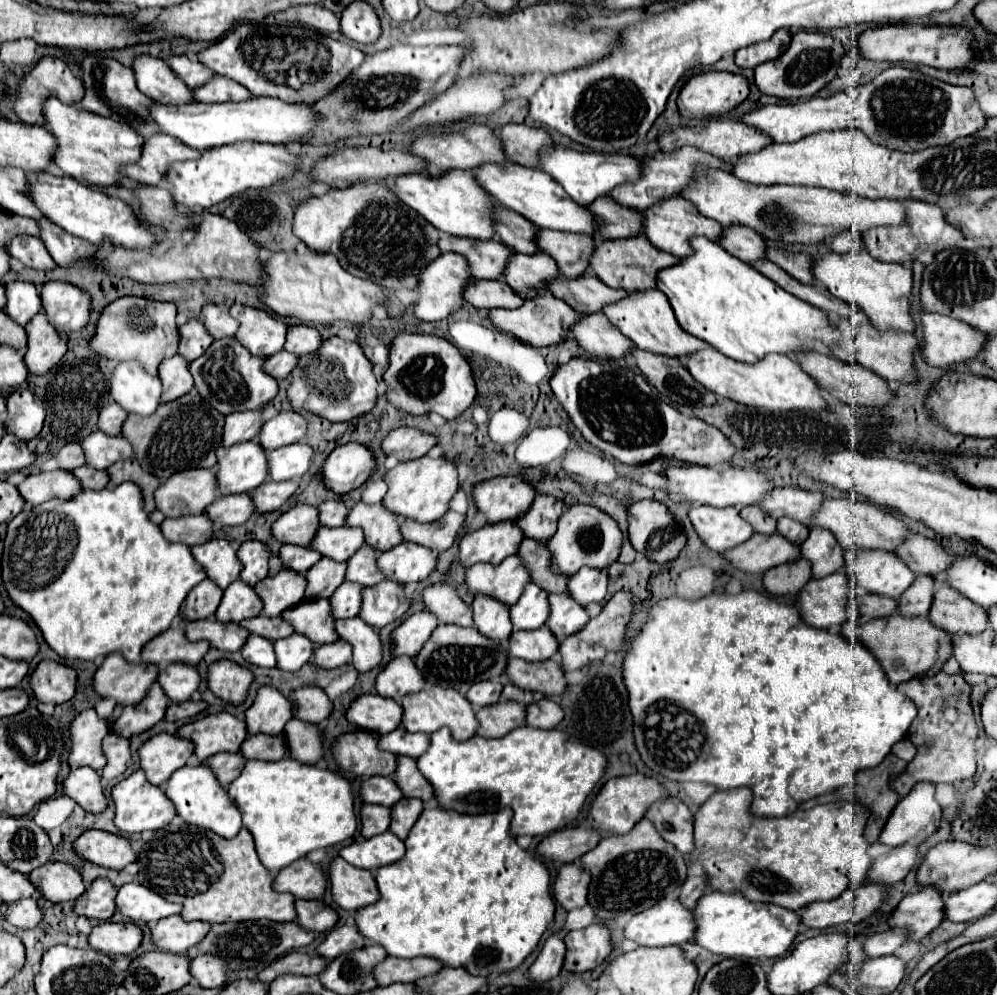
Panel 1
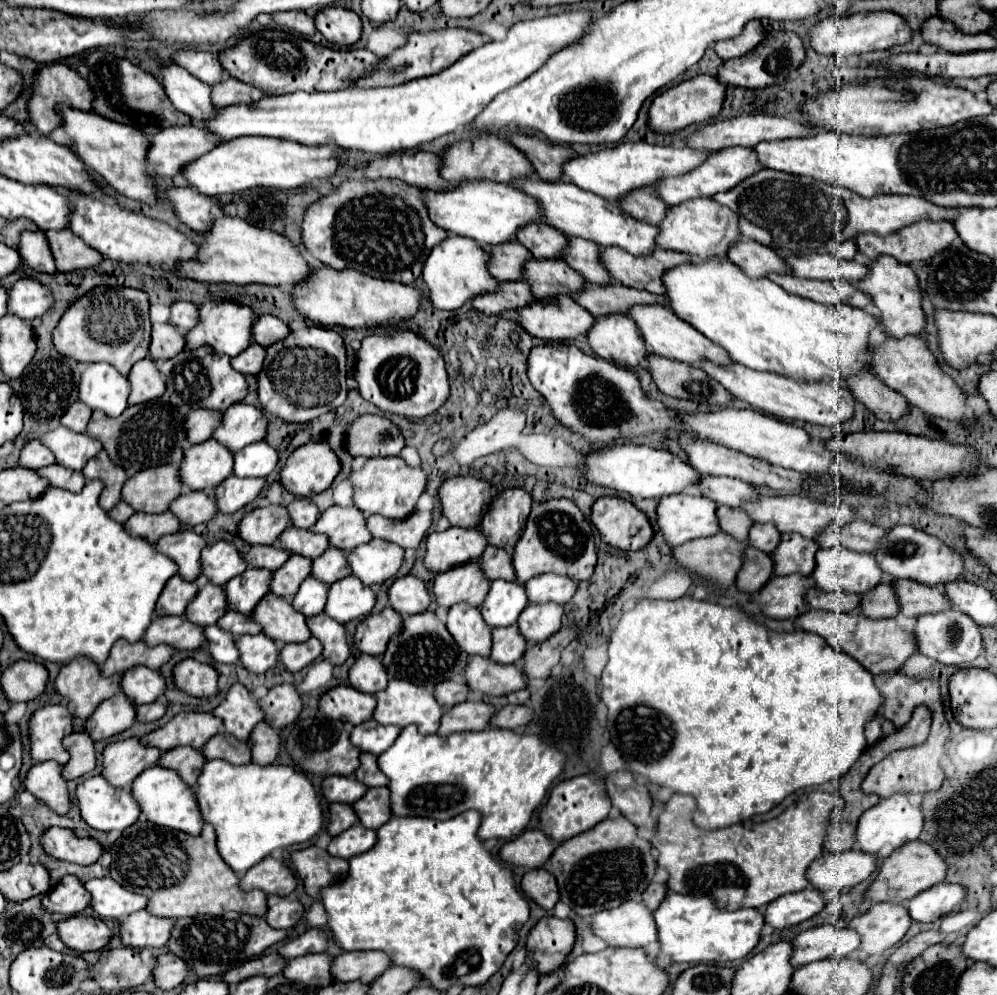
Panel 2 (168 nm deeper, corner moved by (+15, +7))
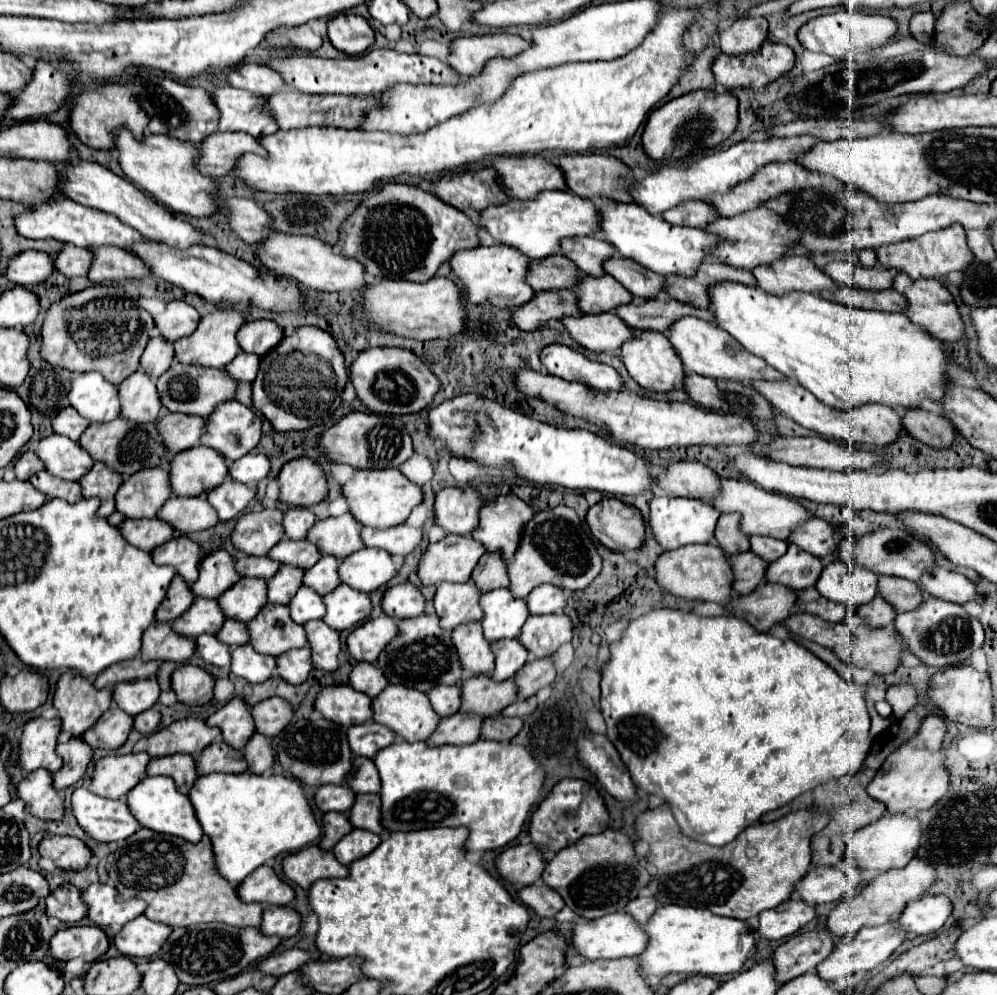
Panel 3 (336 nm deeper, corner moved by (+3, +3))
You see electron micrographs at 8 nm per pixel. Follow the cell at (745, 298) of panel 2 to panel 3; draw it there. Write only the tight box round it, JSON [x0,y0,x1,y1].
[710,282,954,412]

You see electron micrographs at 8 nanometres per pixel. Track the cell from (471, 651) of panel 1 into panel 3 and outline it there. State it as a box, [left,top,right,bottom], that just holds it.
[378,614,462,692]

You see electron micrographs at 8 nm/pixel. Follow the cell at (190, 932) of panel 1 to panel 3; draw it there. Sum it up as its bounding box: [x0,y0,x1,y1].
[114,916,170,958]

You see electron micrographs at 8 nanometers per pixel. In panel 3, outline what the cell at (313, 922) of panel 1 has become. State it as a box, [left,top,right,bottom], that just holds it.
[260,906,300,938]

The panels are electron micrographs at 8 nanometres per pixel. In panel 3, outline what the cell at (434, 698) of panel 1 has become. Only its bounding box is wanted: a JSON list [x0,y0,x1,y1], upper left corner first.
[372,686,440,742]

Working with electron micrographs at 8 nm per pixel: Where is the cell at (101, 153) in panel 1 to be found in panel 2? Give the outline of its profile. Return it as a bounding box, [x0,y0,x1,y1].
[56,104,156,204]

